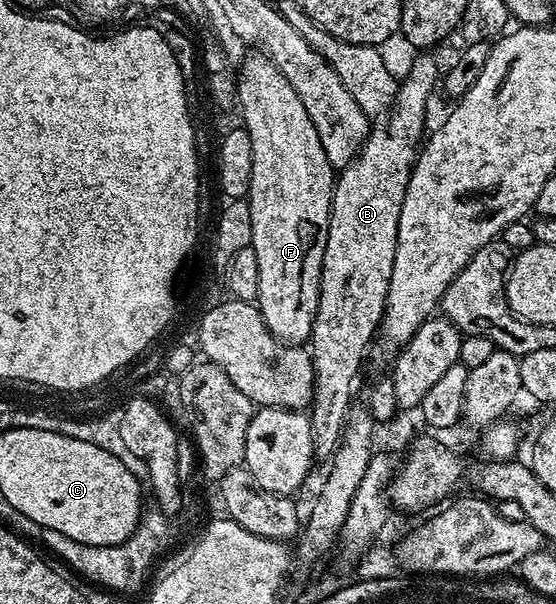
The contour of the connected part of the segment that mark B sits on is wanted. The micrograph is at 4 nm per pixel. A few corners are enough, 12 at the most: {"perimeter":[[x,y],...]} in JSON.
{"perimeter":[[416,59],[334,183],[308,339],[333,459],[382,325],[437,64]]}

